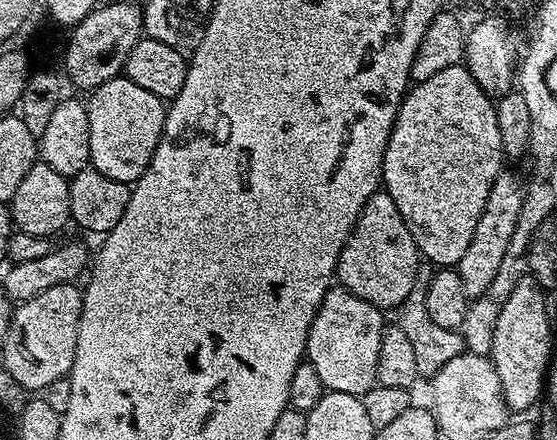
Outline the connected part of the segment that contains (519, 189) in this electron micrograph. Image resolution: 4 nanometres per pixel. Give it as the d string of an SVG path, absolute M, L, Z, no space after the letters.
M501 171L494 186L490 186L490 198L486 198L482 218L478 218L478 226L474 226L474 238L470 238L466 254L462 254L459 264L454 268L462 278L462 290L466 290L470 298L486 294L490 282L494 282L494 274L498 274L502 257L506 254L506 246L510 246L514 226L518 226L518 214L522 210L525 185L514 173L508 171Z

